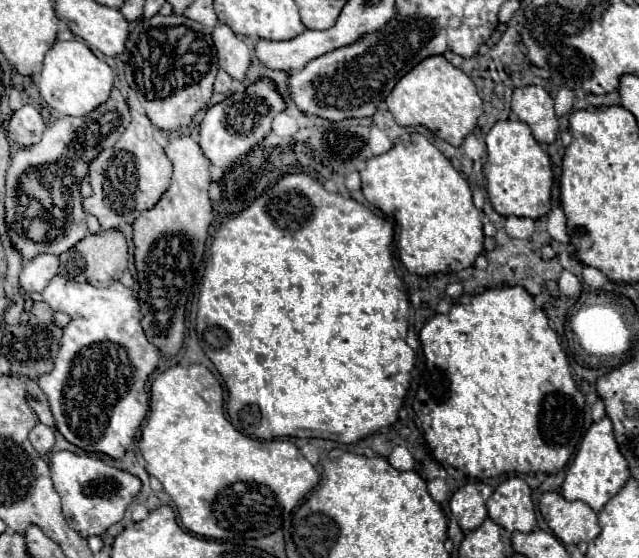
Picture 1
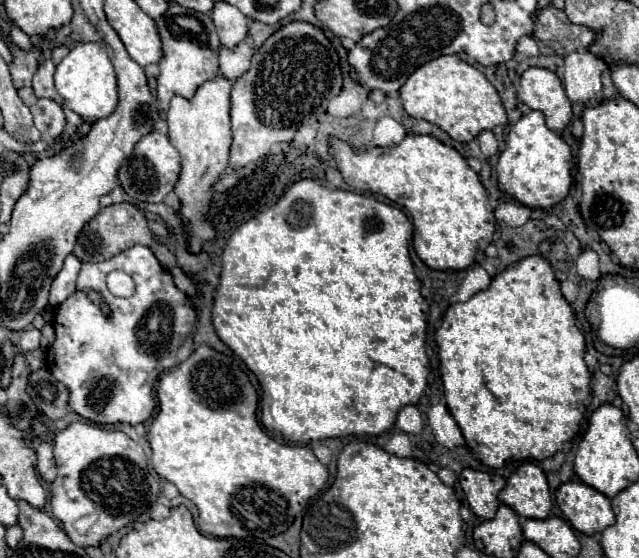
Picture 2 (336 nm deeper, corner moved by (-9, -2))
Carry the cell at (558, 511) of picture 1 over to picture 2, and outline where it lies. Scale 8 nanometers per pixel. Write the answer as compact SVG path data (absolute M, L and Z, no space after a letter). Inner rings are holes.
M566 482L556 490L556 504L582 534L598 534L614 524L610 500L582 482Z

